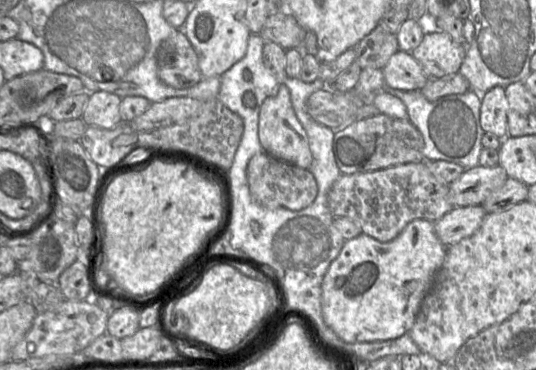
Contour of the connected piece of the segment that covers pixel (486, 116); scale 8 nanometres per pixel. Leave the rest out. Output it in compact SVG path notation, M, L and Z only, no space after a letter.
M495 86L481 94L480 124L483 131L493 133L499 138L507 137L508 109L505 87Z

